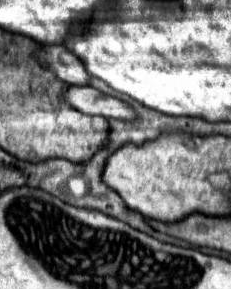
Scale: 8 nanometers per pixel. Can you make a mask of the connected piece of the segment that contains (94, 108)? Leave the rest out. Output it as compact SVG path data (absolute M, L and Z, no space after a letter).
M70 87L64 97L68 105L80 113L114 117L114 119L130 119L130 115L134 115L132 107L128 107L124 101L104 95L92 87Z

